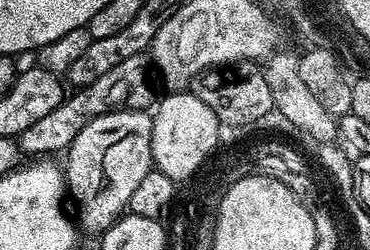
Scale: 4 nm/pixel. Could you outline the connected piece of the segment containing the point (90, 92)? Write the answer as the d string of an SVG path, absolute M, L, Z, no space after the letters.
M144 55L132 56L127 58L127 62L119 62L115 70L107 70L107 74L103 74L103 78L95 78L91 86L78 88L72 94L66 95L65 101L55 106L51 114L27 126L27 130L23 130L21 136L16 137L18 149L24 155L26 152L29 158L49 158L54 155L52 152L64 153L69 143L75 138L75 134L79 134L79 130L83 130L87 122L91 122L97 116L102 116L104 112L148 109L150 107L148 104L154 103L153 92L149 89L148 71L150 72L150 69L147 67Z

